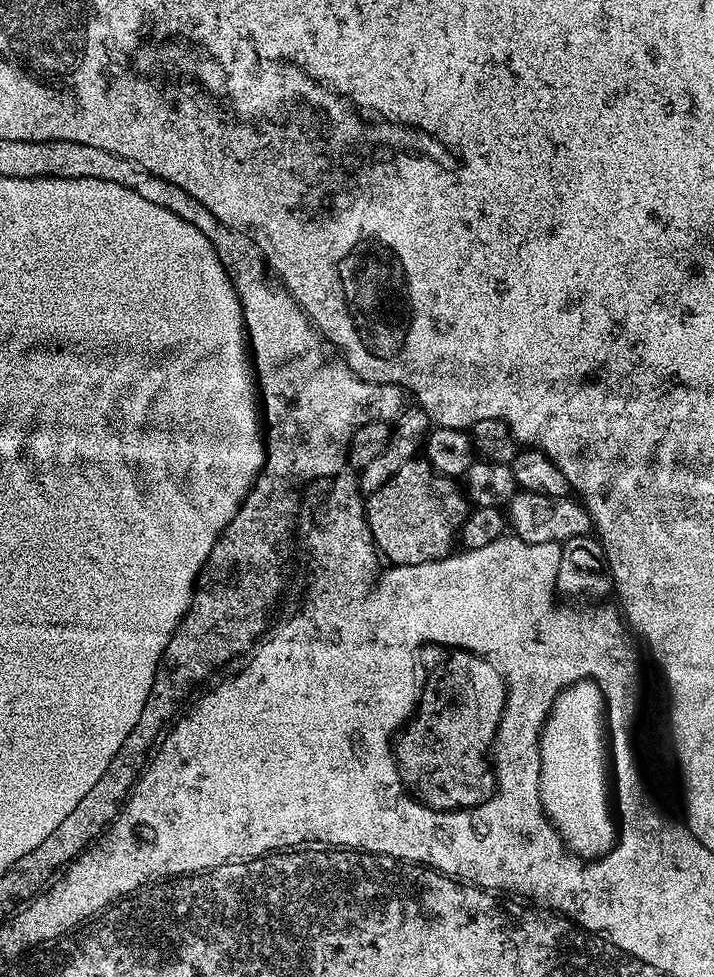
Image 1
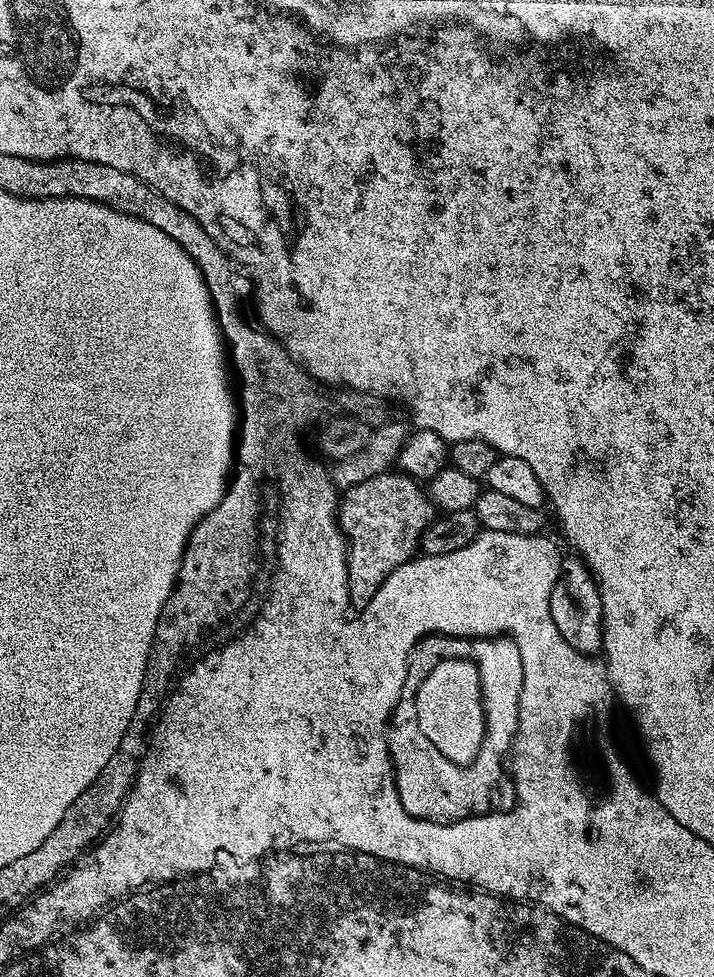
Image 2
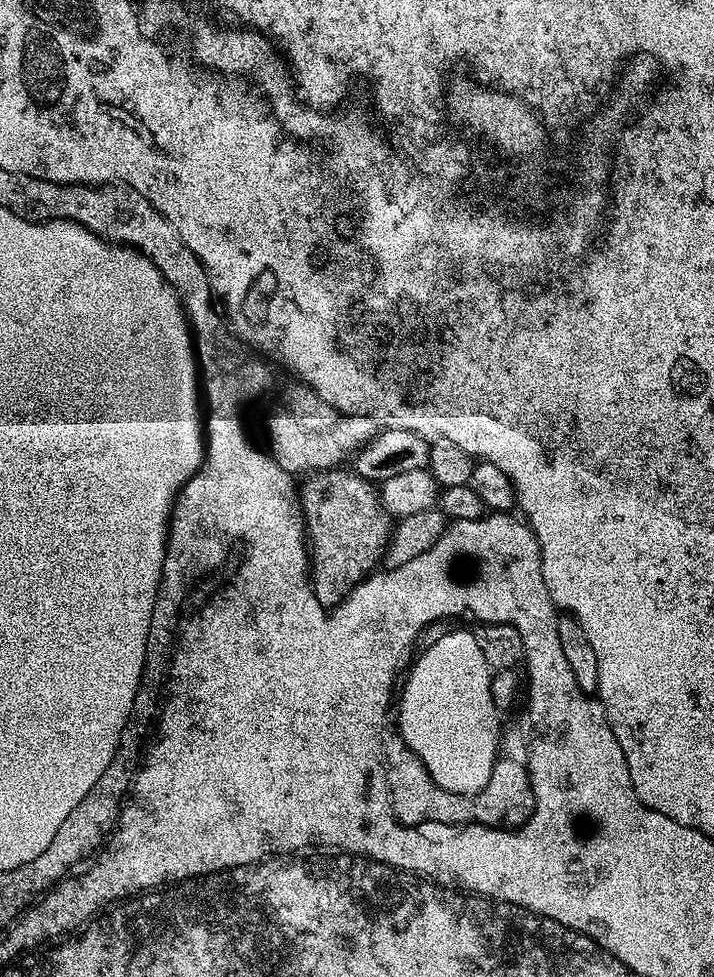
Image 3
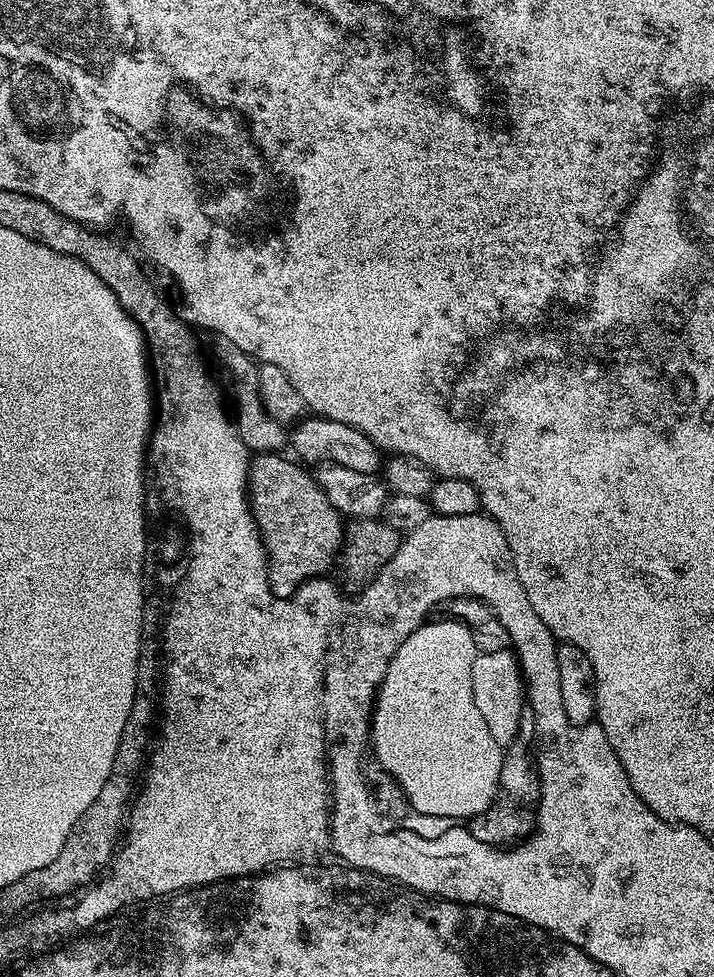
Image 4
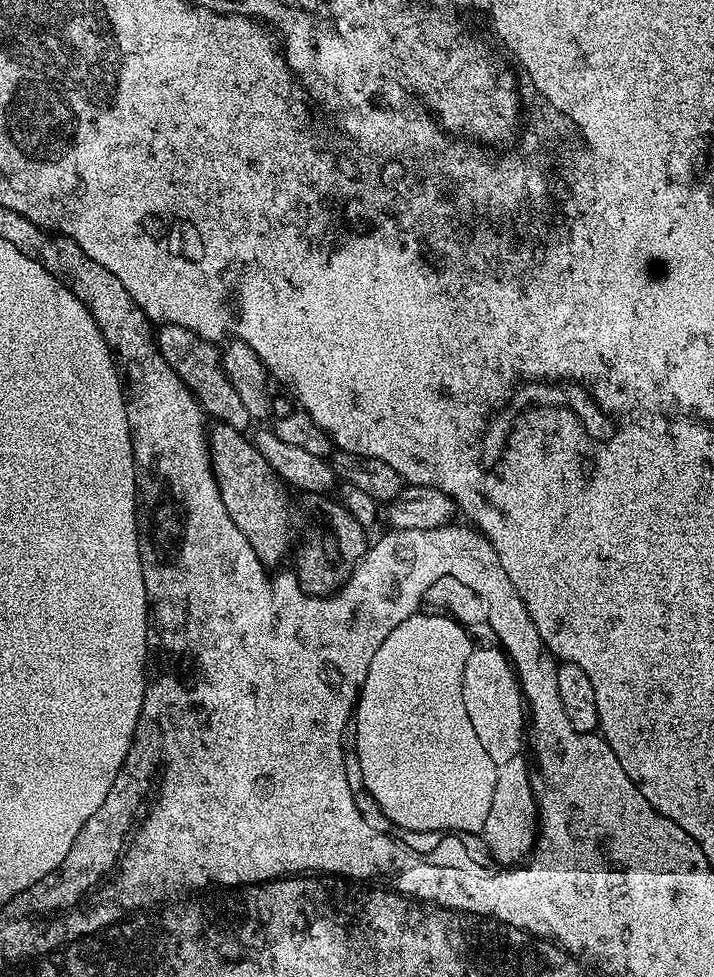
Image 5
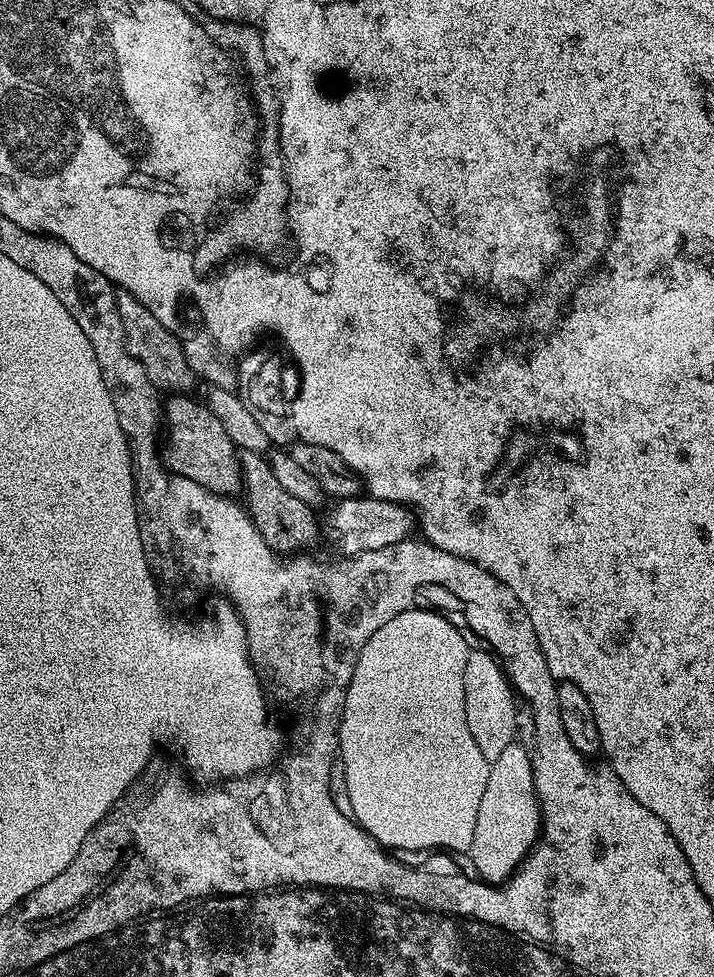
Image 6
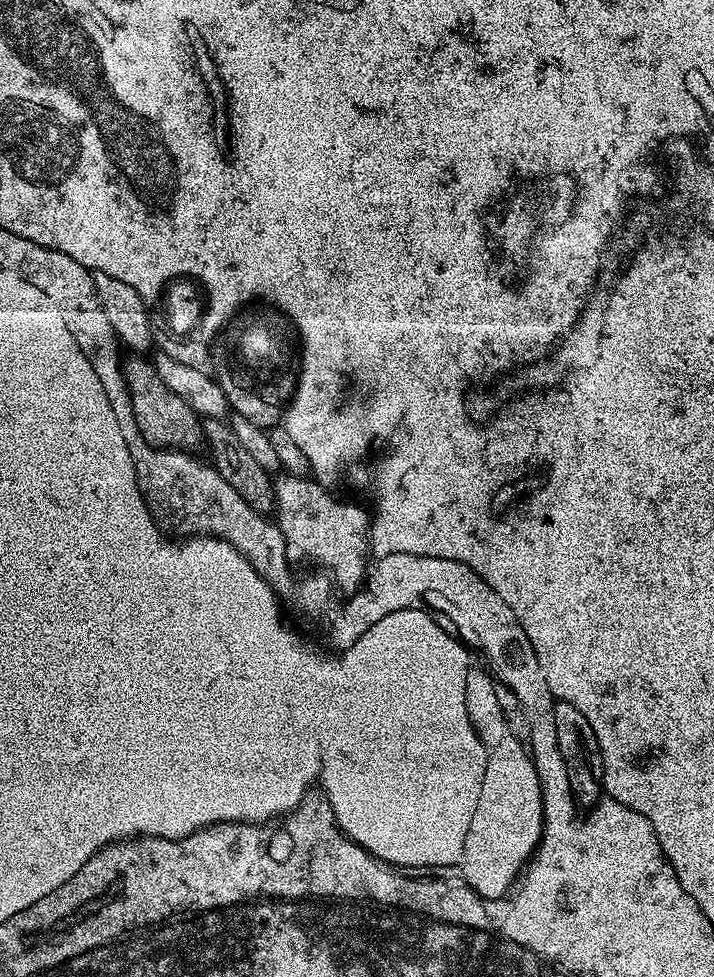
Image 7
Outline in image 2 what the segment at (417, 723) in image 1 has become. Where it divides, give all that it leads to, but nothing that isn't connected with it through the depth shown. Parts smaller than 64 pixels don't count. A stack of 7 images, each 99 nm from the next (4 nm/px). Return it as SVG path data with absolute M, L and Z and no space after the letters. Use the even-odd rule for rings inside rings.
M425 636L422 641L425 652L420 660L424 666L437 664L440 660L470 660L476 665L480 689L484 699L484 737L478 754L468 764L455 764L432 745L430 738L413 734L400 740L399 752L392 757L392 773L396 779L398 798L404 807L405 816L419 820L429 820L435 824L453 824L459 820L468 820L472 816L489 816L492 812L509 812L516 804L516 787L512 781L506 761L509 759L518 734L518 710L522 698L522 654L518 646L506 636L495 638L461 638L458 636Z

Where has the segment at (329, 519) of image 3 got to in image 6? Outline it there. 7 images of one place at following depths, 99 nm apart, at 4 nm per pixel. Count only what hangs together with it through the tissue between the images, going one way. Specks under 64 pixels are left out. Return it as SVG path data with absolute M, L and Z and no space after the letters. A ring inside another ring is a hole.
M172 394L162 404L162 424L168 429L162 432L162 463L169 472L177 472L180 476L190 478L198 482L198 486L209 488L217 492L219 496L235 497L241 491L242 481L240 479L240 461L238 449L234 442L230 442L230 434L222 430L222 422L214 418L214 414L203 403L191 400L188 394Z

